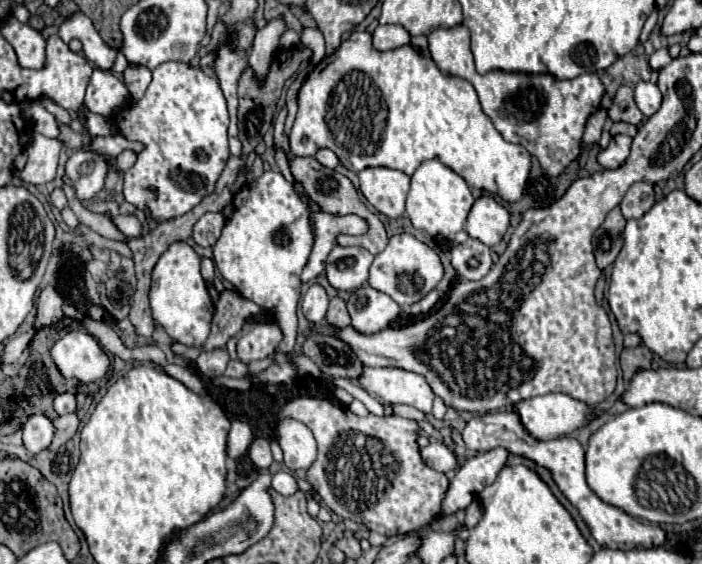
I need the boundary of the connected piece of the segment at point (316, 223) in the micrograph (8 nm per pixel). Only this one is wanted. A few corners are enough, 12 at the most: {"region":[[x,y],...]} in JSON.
{"region":[[310,210],[314,246],[302,282],[314,280],[336,236],[364,234],[366,222]]}

